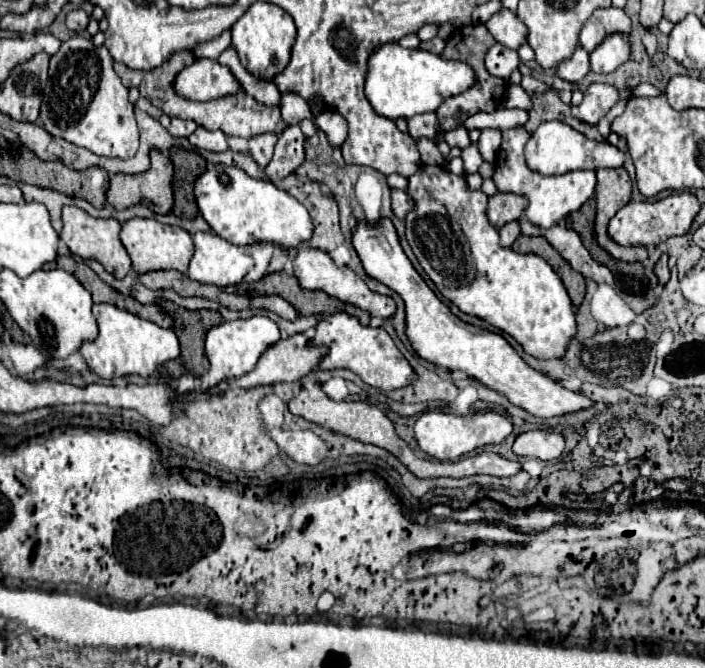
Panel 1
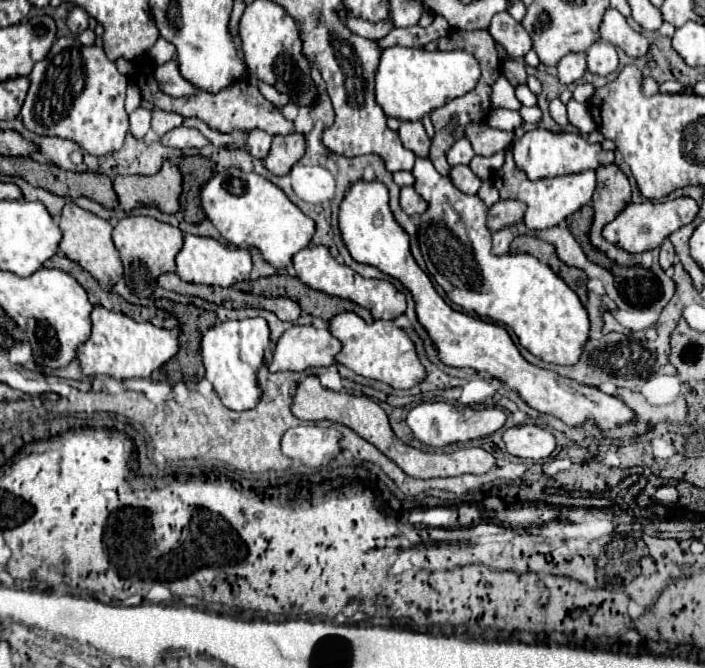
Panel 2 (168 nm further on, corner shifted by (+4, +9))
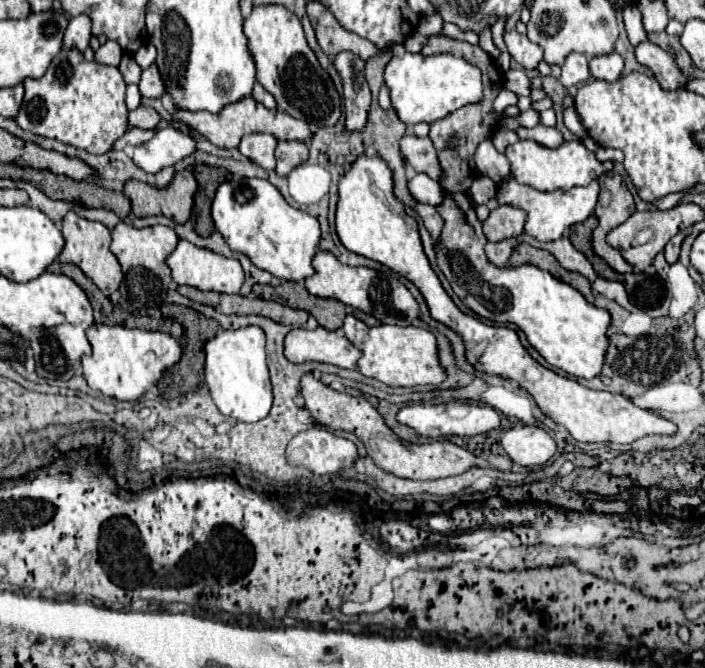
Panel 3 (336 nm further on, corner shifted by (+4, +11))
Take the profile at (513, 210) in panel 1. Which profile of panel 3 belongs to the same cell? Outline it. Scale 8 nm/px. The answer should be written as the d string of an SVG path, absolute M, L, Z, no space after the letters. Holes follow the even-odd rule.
M497 206L483 222L483 232L491 242L499 242L523 232L527 214L515 206Z

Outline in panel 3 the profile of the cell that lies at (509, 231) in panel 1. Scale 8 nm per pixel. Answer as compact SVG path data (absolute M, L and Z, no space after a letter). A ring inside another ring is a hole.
M511 238L501 240L501 242L489 242L489 244L485 246L487 258L489 258L495 266L507 266L507 260L509 260L511 250L513 250L513 240L511 240Z

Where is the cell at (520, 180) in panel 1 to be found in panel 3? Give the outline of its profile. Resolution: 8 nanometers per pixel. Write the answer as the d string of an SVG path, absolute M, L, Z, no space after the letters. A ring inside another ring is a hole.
M509 178L507 182L499 184L497 188L497 200L499 204L511 204L527 212L527 222L525 222L525 232L531 234L533 238L541 242L551 242L557 240L565 228L571 224L583 222L589 214L593 214L593 208L597 204L597 194L599 194L599 184L593 180L587 186L575 186L569 190L553 190L553 192L541 192L537 188L531 188L527 184L517 182L515 178Z

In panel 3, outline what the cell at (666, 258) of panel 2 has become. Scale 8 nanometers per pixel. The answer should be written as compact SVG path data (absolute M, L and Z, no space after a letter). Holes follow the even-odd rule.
M675 234L675 236L667 242L667 246L665 246L665 260L667 260L669 264L675 264L675 262L677 262L677 258L679 258L679 248L681 248L683 238L685 238L685 234Z

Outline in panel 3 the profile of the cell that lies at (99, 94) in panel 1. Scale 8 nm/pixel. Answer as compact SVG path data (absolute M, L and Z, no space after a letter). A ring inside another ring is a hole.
M63 48L41 78L27 78L25 100L17 114L17 124L23 130L45 138L55 138L91 154L105 154L127 132L125 82L115 66L87 62L77 48Z

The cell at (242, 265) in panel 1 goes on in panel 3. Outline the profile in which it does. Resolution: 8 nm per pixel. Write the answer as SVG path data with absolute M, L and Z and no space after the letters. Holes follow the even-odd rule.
M179 240L175 252L167 258L167 264L169 264L169 268L173 272L173 280L177 284L195 286L199 290L237 294L239 288L241 288L241 284L243 284L243 280L245 280L245 272L243 272L241 262L237 258L227 258L227 256L217 254L213 250L195 246L189 240Z

